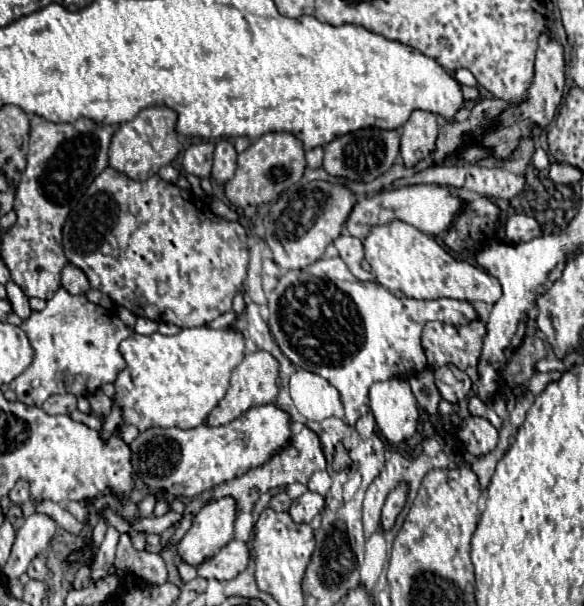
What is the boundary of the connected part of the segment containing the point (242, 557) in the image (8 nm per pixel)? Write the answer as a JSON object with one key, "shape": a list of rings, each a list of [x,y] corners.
{"shape":[[[231,540],[227,546],[221,548],[219,554],[203,562],[197,568],[197,574],[205,580],[231,580],[249,566],[249,560],[251,554],[247,544],[241,540]]]}

